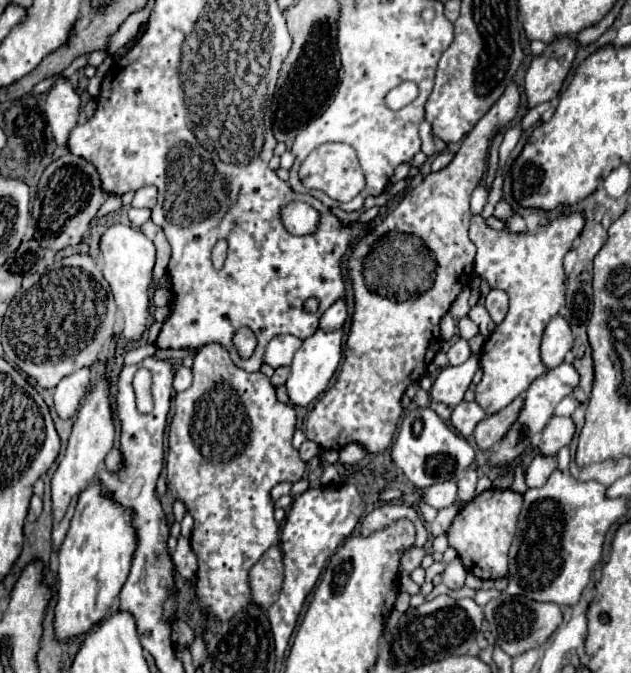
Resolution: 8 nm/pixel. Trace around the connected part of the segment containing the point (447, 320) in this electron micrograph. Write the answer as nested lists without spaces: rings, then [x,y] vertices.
[[[450,313],[442,319],[440,329],[442,329],[442,339],[444,339],[444,341],[450,341],[450,339],[456,335],[456,321],[454,321],[454,317],[452,317]]]

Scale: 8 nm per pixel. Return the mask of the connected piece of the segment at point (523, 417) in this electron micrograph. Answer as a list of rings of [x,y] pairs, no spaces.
[[[564,361],[560,363],[558,367],[554,369],[548,369],[544,375],[540,375],[538,379],[534,379],[534,383],[528,387],[526,391],[526,401],[524,401],[524,407],[516,419],[516,423],[510,427],[508,435],[496,443],[496,447],[492,447],[492,457],[490,457],[490,465],[502,465],[502,467],[508,467],[514,463],[514,459],[518,459],[520,455],[524,455],[526,451],[530,451],[530,445],[532,445],[532,437],[536,433],[540,433],[544,429],[544,425],[550,421],[550,417],[554,415],[554,407],[558,405],[558,401],[566,395],[570,395],[574,391],[574,387],[578,385],[580,381],[580,375],[576,371],[576,367],[572,367],[570,361]]]

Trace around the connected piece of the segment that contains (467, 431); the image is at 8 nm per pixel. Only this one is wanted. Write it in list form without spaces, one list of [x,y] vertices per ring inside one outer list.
[[[462,401],[462,403],[458,403],[454,407],[450,421],[460,431],[460,435],[468,437],[468,435],[472,435],[472,431],[476,429],[476,425],[484,417],[486,417],[486,413],[484,413],[484,409],[478,403],[466,403],[466,401]]]

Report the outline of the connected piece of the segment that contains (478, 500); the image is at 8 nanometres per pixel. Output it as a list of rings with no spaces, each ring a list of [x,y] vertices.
[[[488,489],[476,495],[454,517],[448,529],[448,543],[458,551],[464,567],[480,579],[502,579],[508,575],[508,549],[516,535],[522,495],[510,489]]]

